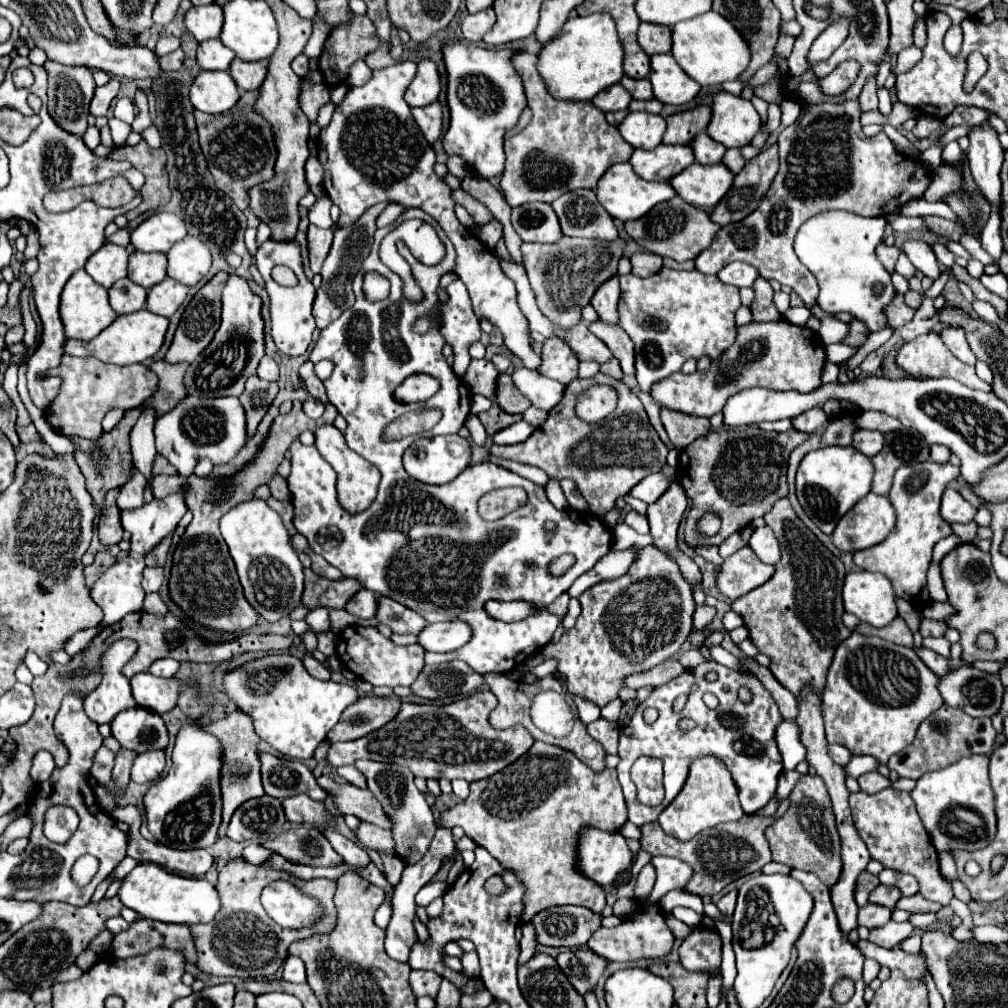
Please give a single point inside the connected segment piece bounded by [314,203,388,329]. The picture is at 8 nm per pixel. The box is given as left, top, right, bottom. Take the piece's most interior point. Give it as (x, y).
(350, 246)

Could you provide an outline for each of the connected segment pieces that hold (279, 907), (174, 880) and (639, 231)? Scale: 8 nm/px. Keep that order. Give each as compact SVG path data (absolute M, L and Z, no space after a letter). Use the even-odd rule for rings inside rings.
M278 880L266 886L261 894L261 903L266 913L282 927L302 929L318 921L322 905L305 895L287 880ZM282 899L282 903L280 903Z
M138 863L124 879L120 891L120 901L124 907L136 911L144 919L162 921L162 923L208 923L220 909L220 899L212 883L202 877L182 877L170 873L154 863Z
M674 197L670 201L652 207L646 215L642 215L636 221L626 221L626 233L642 249L662 257L672 257L676 261L688 261L698 257L712 243L718 229L720 225L714 225L714 221L710 221L704 209L698 209L680 197Z

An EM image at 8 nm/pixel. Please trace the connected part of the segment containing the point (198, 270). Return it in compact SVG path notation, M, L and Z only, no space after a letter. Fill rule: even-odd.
M184 237L170 249L168 253L168 277L184 283L184 285L196 285L212 265L212 255L206 243L202 243L198 237Z

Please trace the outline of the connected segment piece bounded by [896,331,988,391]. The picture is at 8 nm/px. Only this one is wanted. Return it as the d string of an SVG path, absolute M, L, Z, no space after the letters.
M934 331L906 343L898 351L896 363L916 377L952 377L968 387L988 391L988 383L980 381L974 367L958 361Z

